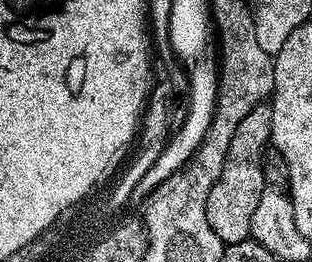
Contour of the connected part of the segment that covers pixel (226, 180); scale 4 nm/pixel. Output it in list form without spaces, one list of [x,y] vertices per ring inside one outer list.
[[[269,103],[257,105],[255,111],[250,111],[239,127],[235,127],[231,147],[227,147],[227,159],[223,159],[223,171],[219,171],[219,179],[215,179],[207,195],[207,223],[211,223],[211,231],[219,235],[222,246],[250,240],[251,219],[267,187],[264,183],[264,161],[272,136],[273,107]]]

